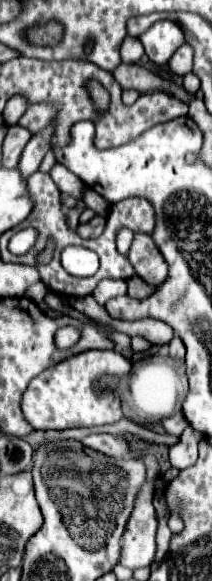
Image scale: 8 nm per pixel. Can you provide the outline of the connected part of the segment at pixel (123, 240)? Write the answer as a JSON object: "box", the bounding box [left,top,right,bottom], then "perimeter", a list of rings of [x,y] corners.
{"box":[117,231,133,257],"perimeter":[[[119,231],[117,233],[117,251],[121,253],[121,255],[125,255],[127,257],[127,251],[131,249],[131,243],[133,243],[133,231]]]}

